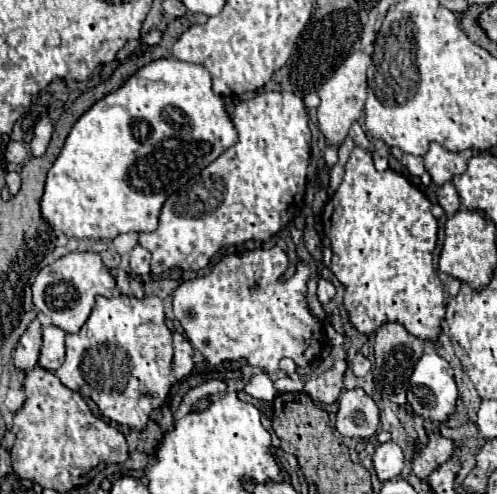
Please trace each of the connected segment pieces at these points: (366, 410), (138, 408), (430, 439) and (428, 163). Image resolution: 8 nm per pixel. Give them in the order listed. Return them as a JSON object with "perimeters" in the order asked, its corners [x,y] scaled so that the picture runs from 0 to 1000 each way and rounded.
{"perimeters":[[[[694,787],[682,800],[674,864],[690,885],[742,889],[763,860],[763,828],[730,787]]],[[[195,601],[183,642],[163,662],[159,674],[135,678],[135,723],[127,739],[111,751],[131,783],[167,800],[167,808],[187,808],[207,840],[207,848],[260,864],[264,872],[288,872],[308,824],[328,820],[344,779],[356,771],[348,759],[348,678],[332,658],[332,617],[320,601]]],[[[875,868],[855,872],[859,872],[859,905],[831,933],[831,957],[839,966],[859,966],[879,941],[895,937],[911,917],[911,893],[903,885],[891,885]]],[[[867,289],[855,314],[855,342],[867,350],[875,374],[891,374],[907,366],[920,350],[932,350],[940,342],[940,326],[964,312],[964,306],[950,302],[911,310],[891,302],[883,289]]]]}

